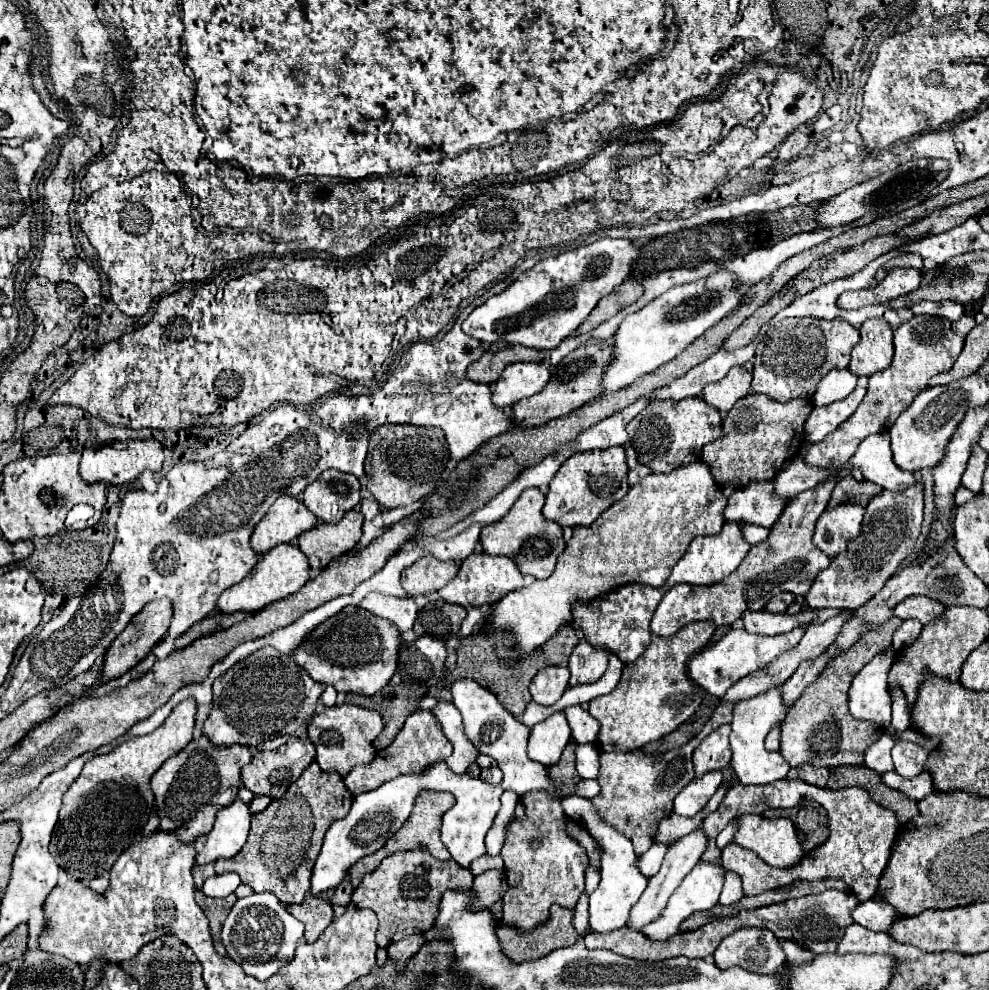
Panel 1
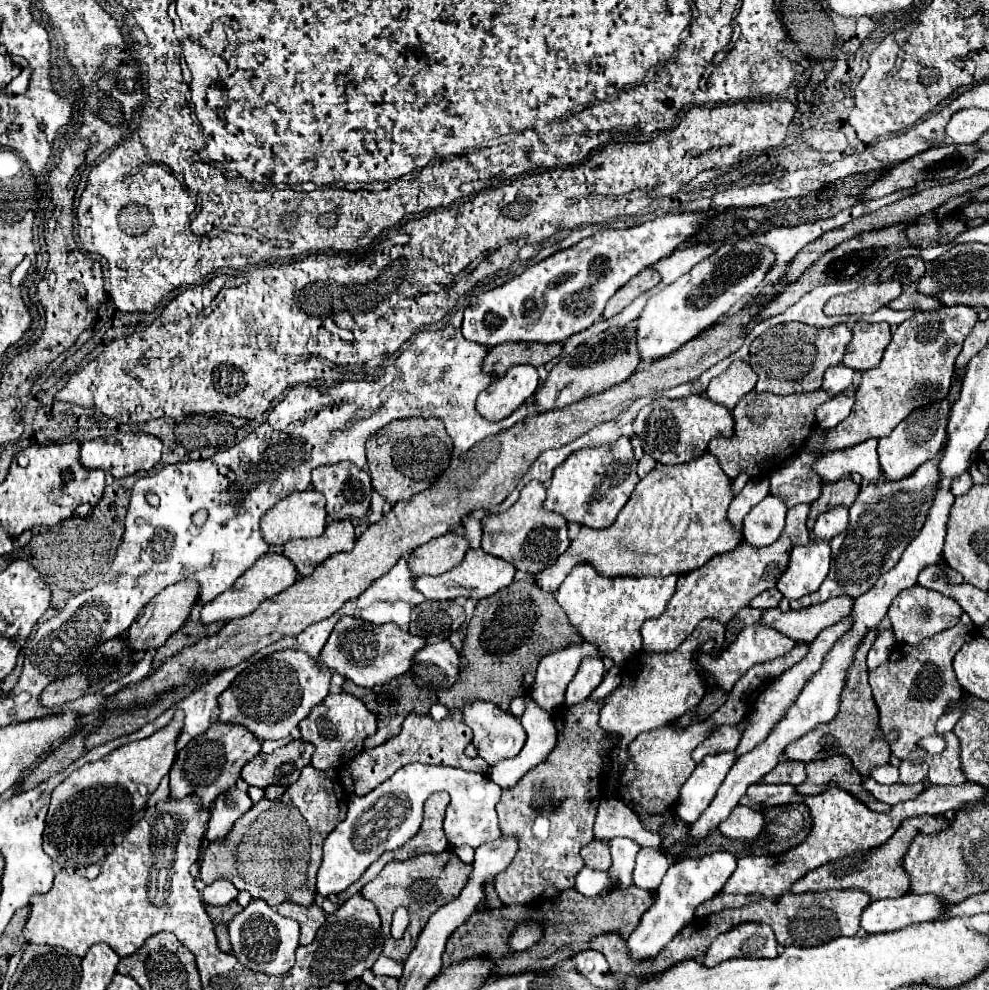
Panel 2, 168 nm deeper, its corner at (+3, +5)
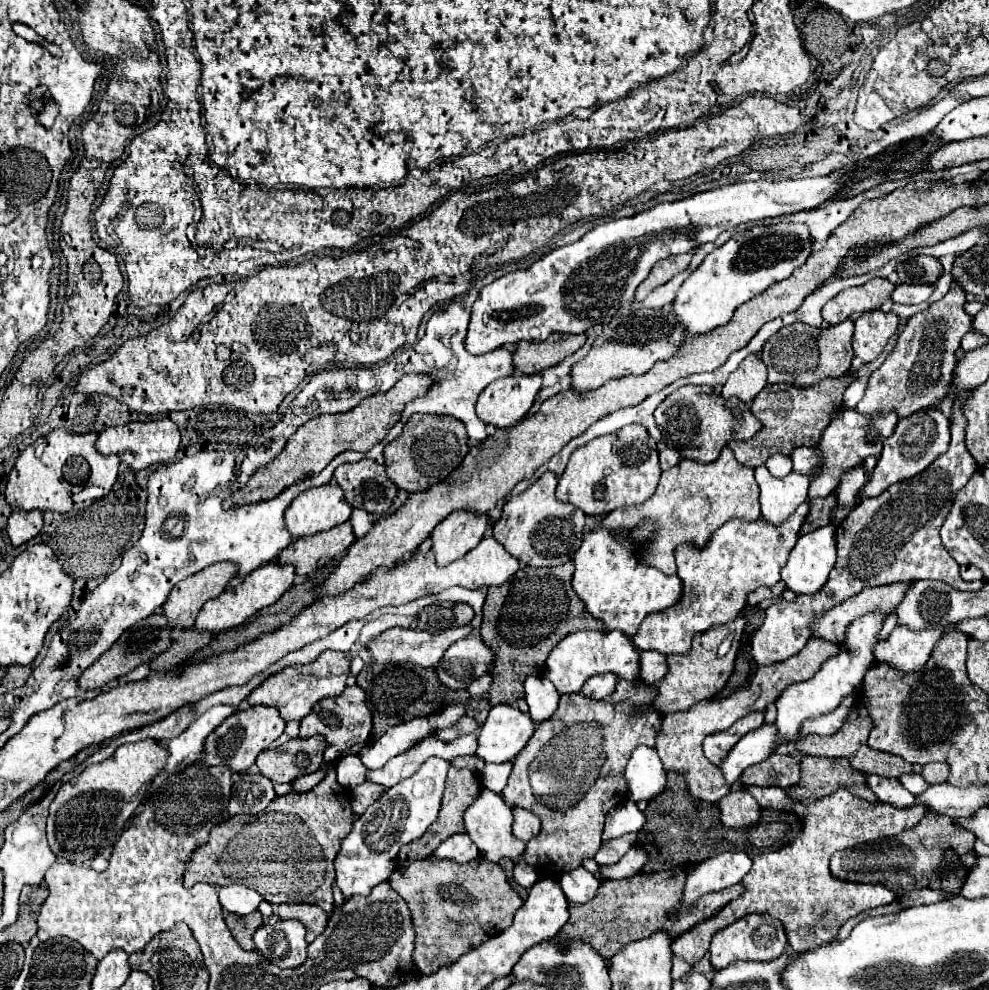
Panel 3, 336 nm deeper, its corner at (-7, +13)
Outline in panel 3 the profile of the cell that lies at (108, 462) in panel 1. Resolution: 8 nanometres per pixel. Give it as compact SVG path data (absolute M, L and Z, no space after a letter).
M157 419L157 421L135 421L123 427L107 427L99 433L95 447L101 455L119 455L119 459L125 461L131 471L139 471L151 465L169 463L179 449L179 441L181 441L179 429L171 419Z

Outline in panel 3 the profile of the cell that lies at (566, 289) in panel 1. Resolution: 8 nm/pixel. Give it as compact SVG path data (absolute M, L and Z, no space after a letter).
M835 175L815 177L815 179L783 179L783 181L749 181L749 183L735 183L725 185L713 191L697 193L693 197L673 201L673 203L659 203L647 211L641 211L633 217L615 219L603 225L597 225L589 233L585 233L579 241L559 247L545 257L541 257L535 265L523 271L507 273L501 279L489 283L481 289L477 301L471 309L471 323L465 339L465 347L469 353L479 355L503 347L507 343L515 345L517 341L543 341L551 333L583 333L595 325L607 323L623 305L633 301L635 289L645 277L649 275L651 267L667 259L671 255L687 253L701 243L715 241L719 233L733 229L739 223L789 215L805 209L815 209L831 199L843 183Z

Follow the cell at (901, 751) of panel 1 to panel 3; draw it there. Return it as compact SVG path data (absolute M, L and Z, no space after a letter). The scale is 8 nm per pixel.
M927 763L927 765L923 765L921 775L929 785L937 785L947 779L949 767L947 767L947 763Z

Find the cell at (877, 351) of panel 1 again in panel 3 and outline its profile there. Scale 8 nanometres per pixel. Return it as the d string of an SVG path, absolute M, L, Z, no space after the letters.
M867 311L855 321L855 335L853 335L853 351L863 363L875 361L889 339L895 335L899 325L899 317L895 313L883 311Z

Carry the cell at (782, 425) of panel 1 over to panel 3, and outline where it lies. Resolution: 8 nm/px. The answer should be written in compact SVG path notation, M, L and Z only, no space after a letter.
M853 373L835 379L823 379L813 387L797 387L789 383L779 383L773 387L765 387L753 399L753 415L763 423L761 431L747 441L731 441L727 447L733 451L735 459L745 467L759 467L775 455L791 455L791 451L799 445L815 445L821 437L821 431L831 423L831 415L841 409L843 393L853 381Z

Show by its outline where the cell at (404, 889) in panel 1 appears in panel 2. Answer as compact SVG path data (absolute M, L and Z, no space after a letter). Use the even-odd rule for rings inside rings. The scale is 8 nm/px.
M443 851L443 853L437 853L437 855L431 855L431 853L425 853L425 855L417 855L413 859L407 859L407 861L397 861L397 863L387 863L383 867L383 871L363 887L363 897L373 901L381 919L383 919L383 935L385 935L385 947L383 947L383 955L393 959L393 961L399 961L403 963L415 943L417 943L417 935L423 931L423 927L427 925L429 917L439 909L443 907L445 903L453 901L459 897L461 889L465 887L465 881L469 881L469 875L471 875L473 867L467 865L467 863L461 863L453 851ZM403 905L407 907L409 911L409 917L411 917L411 925L409 929L405 931L403 939L393 939L391 937L391 921L393 921L393 911Z

